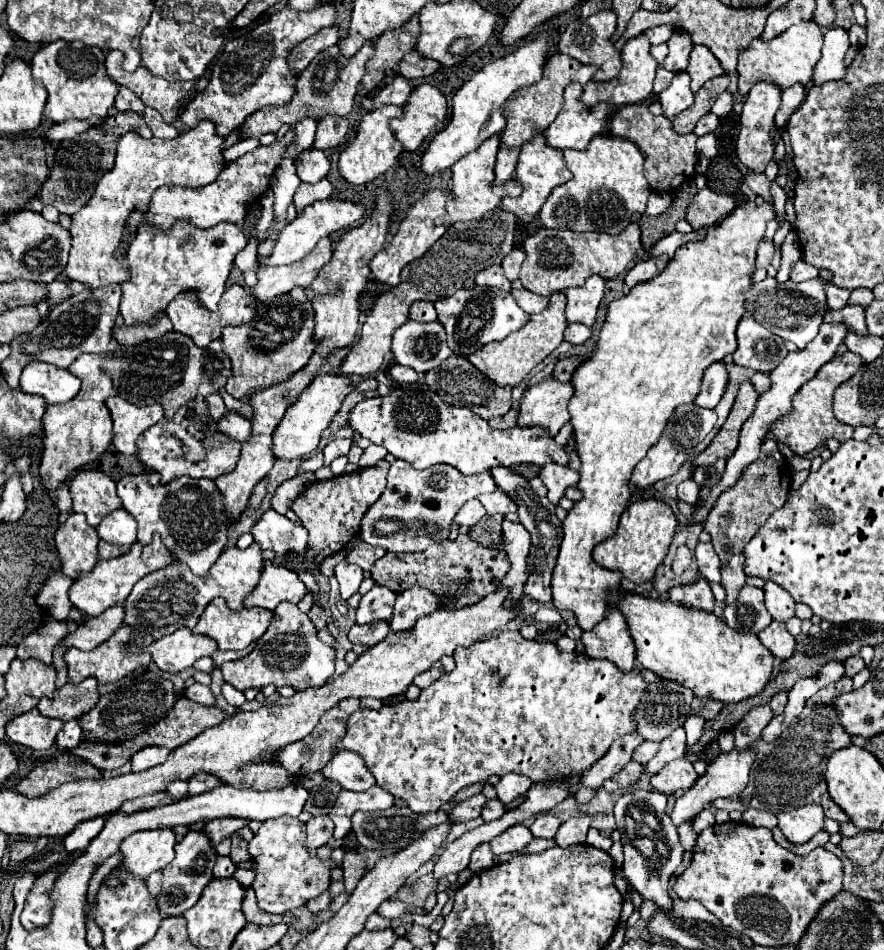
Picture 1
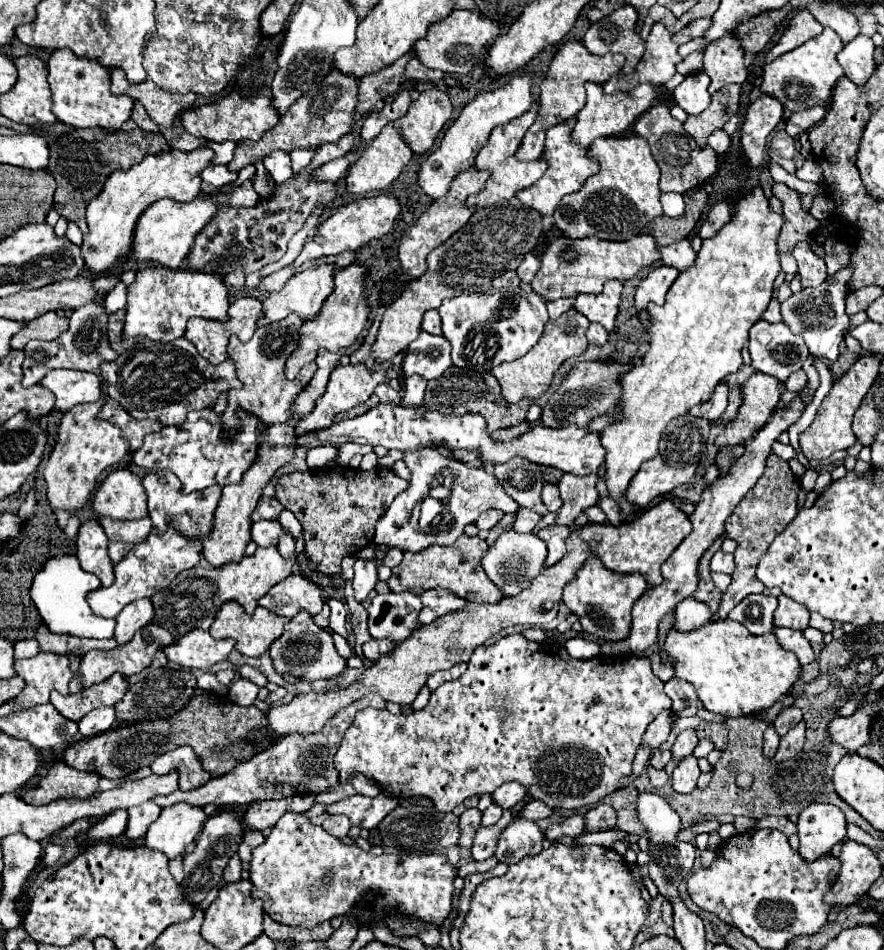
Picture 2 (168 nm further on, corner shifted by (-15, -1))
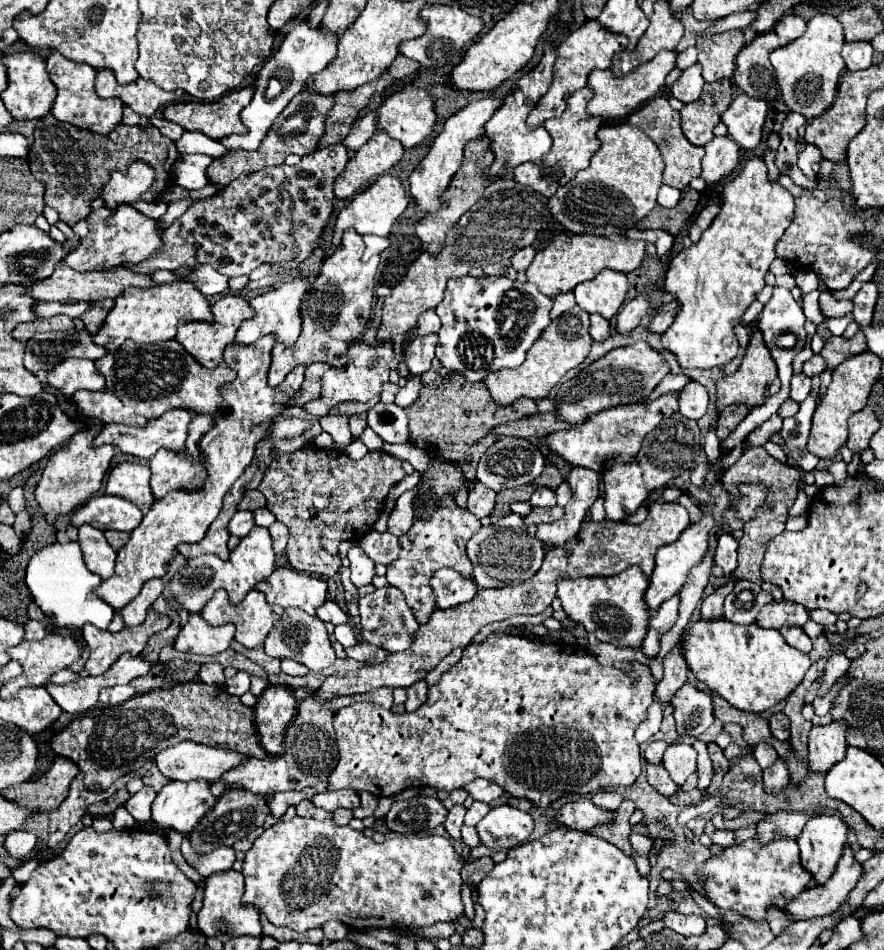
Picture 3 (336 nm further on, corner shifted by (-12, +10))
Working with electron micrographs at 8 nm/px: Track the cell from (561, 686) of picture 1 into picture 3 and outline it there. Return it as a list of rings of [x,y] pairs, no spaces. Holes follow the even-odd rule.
[[[496,632],[488,636],[484,644],[470,644],[462,652],[462,660],[454,664],[440,680],[440,684],[432,686],[428,690],[428,700],[424,706],[420,706],[412,714],[392,714],[390,710],[380,708],[378,704],[372,702],[354,702],[350,706],[344,706],[336,712],[334,716],[334,732],[336,732],[336,742],[340,750],[340,760],[328,778],[328,790],[340,790],[340,788],[352,788],[356,792],[370,792],[372,796],[394,796],[406,788],[424,788],[430,786],[434,790],[456,790],[462,788],[464,784],[484,778],[500,784],[506,794],[516,796],[516,798],[526,798],[538,808],[546,808],[550,802],[558,800],[564,794],[592,794],[600,788],[606,786],[630,786],[638,776],[640,776],[640,746],[634,738],[634,730],[638,728],[640,722],[646,720],[646,708],[652,704],[652,694],[654,694],[656,682],[652,680],[648,666],[634,664],[632,674],[624,674],[618,668],[612,666],[602,666],[598,664],[586,648],[578,644],[546,644],[530,638],[520,638],[520,636],[510,636],[506,632]]]

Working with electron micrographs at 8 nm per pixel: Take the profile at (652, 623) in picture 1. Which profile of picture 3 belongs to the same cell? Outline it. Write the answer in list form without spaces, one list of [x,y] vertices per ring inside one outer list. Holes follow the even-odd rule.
[[[724,618],[698,620],[688,634],[682,636],[684,658],[698,680],[712,692],[720,694],[734,708],[746,712],[764,712],[786,700],[804,680],[810,668],[808,654],[790,648],[778,630],[752,626],[736,626]]]

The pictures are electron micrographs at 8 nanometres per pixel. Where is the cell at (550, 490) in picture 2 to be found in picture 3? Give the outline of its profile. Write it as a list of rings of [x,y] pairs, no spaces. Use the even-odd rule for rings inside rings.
[[[536,488],[536,492],[530,496],[528,504],[532,508],[554,508],[556,506],[556,492],[548,488]]]

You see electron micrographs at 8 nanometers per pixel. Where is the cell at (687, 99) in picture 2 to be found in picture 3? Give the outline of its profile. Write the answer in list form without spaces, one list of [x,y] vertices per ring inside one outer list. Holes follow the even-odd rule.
[[[694,64],[686,70],[682,70],[682,76],[672,84],[672,96],[678,98],[680,102],[688,104],[688,102],[696,102],[700,92],[704,86],[704,78],[702,78],[702,68],[700,64]]]

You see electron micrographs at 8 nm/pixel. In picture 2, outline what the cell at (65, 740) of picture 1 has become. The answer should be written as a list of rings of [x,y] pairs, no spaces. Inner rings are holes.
[[[101,707],[97,711],[91,711],[87,713],[81,721],[79,721],[79,733],[83,737],[93,737],[93,735],[99,735],[107,729],[111,729],[115,721],[115,709],[113,707]]]

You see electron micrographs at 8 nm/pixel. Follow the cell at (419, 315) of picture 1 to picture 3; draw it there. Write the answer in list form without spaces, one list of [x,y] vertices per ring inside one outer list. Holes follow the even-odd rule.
[[[428,310],[428,312],[424,312],[424,314],[418,318],[418,328],[416,328],[416,334],[418,334],[418,336],[436,334],[438,330],[440,330],[440,318],[436,316],[434,310]]]

